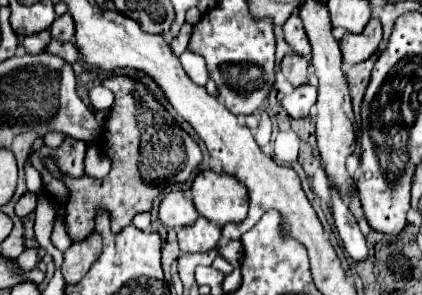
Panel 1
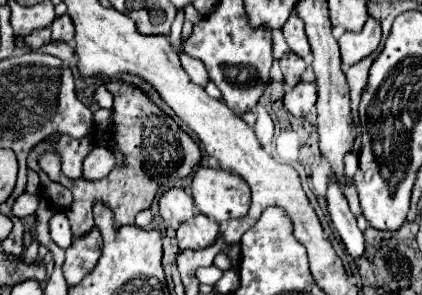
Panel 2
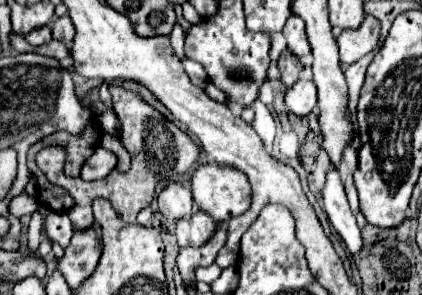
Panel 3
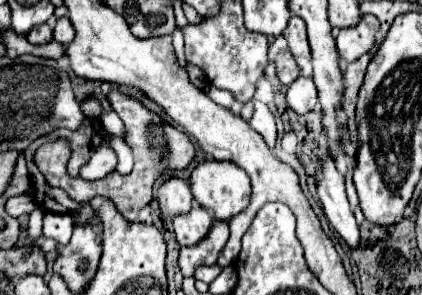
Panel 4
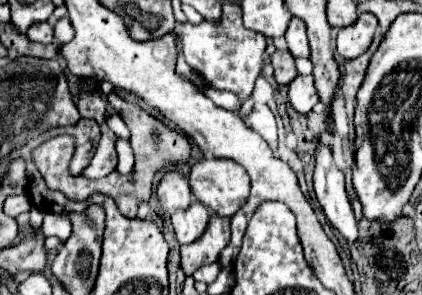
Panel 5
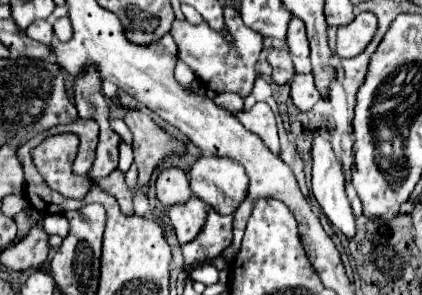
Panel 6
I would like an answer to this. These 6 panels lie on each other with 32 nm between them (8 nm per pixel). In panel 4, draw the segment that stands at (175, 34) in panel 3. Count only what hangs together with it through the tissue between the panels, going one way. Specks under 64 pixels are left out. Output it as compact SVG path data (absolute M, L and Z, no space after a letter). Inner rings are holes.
M177 27L172 33L172 44L173 47L176 48L176 56L178 56L178 60L180 60L180 64L184 66L184 38L182 31Z

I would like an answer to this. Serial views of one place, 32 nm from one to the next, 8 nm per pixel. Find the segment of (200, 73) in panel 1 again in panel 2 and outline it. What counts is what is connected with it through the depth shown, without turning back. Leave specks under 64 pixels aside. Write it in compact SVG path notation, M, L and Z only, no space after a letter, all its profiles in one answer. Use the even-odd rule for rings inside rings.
M180 54L180 62L182 62L182 68L186 68L186 74L190 76L190 80L194 80L194 84L200 84L200 86L206 86L208 84L208 72L202 64L202 60L198 58L192 58L188 54Z

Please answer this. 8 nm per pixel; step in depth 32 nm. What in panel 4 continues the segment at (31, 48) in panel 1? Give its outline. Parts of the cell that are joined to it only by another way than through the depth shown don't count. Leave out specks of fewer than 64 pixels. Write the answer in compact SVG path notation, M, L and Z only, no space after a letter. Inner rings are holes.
M44 24L44 26L34 28L32 32L28 32L26 38L28 38L30 44L46 44L46 42L52 40L52 30L50 30L48 24Z

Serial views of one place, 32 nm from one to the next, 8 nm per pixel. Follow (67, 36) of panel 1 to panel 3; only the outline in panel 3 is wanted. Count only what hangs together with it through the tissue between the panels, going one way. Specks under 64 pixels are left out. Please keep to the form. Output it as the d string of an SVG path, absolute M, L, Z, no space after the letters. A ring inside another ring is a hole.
M62 16L62 18L56 18L54 26L52 26L52 38L54 40L60 40L64 44L72 44L74 40L74 24L70 20L70 16Z

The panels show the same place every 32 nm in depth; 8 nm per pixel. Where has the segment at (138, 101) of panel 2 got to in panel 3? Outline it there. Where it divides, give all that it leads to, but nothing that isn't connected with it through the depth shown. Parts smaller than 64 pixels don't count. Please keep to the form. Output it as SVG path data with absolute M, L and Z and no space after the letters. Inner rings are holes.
M110 84L108 90L112 94L112 110L116 112L118 122L120 122L120 136L118 138L120 138L122 146L130 152L130 158L132 158L132 166L128 172L120 172L114 168L104 180L86 182L82 178L64 176L64 152L62 152L62 148L44 148L36 156L36 162L38 162L40 170L48 176L48 180L52 184L66 188L72 194L74 206L68 210L68 216L72 220L74 230L86 230L92 226L92 200L94 198L108 200L122 222L134 224L136 214L142 208L148 208L150 202L154 200L156 184L162 178L166 178L168 172L186 174L200 156L200 150L190 140L190 136L186 132L182 132L174 122L166 120L156 108L146 104L136 92L124 90L122 86L116 86L116 84Z

